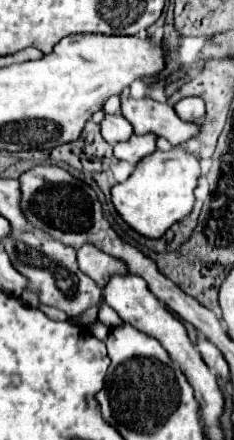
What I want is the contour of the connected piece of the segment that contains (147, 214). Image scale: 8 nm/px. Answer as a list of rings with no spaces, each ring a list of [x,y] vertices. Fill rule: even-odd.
[[[183,150],[153,152],[141,160],[135,172],[121,184],[111,188],[111,202],[117,214],[141,236],[163,238],[165,232],[179,220],[183,220],[193,208],[193,190],[199,178],[199,160]]]

